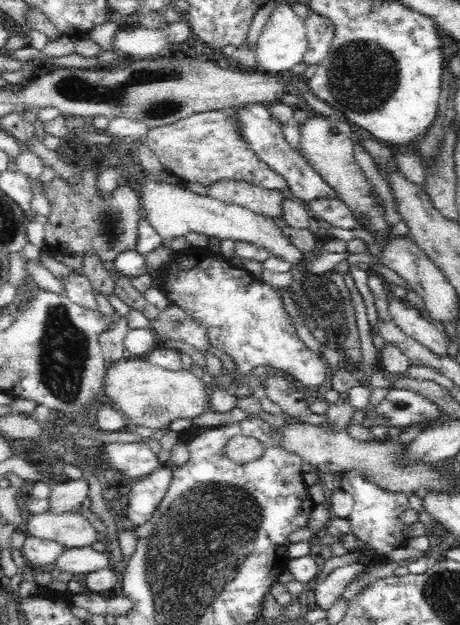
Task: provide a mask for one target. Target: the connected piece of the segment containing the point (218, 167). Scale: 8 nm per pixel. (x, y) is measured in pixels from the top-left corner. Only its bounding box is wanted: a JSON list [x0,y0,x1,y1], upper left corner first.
[145,109,293,199]

